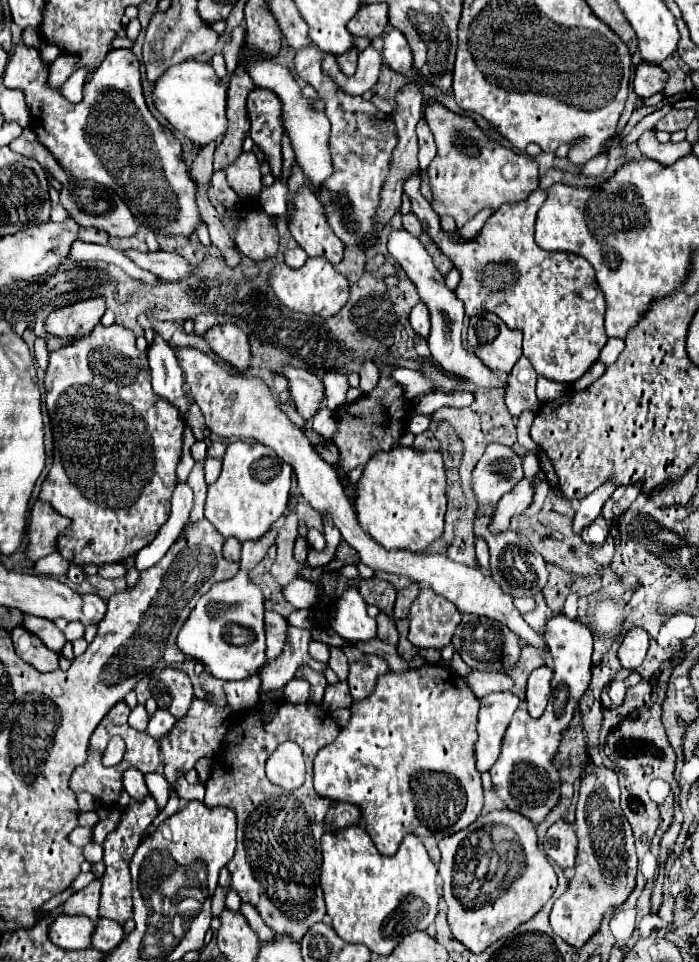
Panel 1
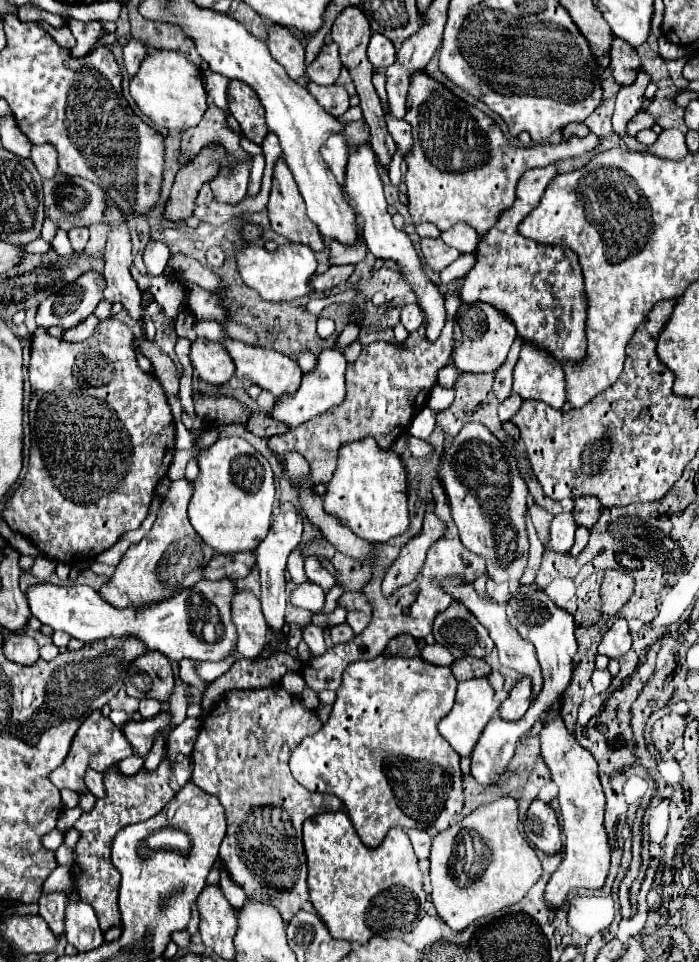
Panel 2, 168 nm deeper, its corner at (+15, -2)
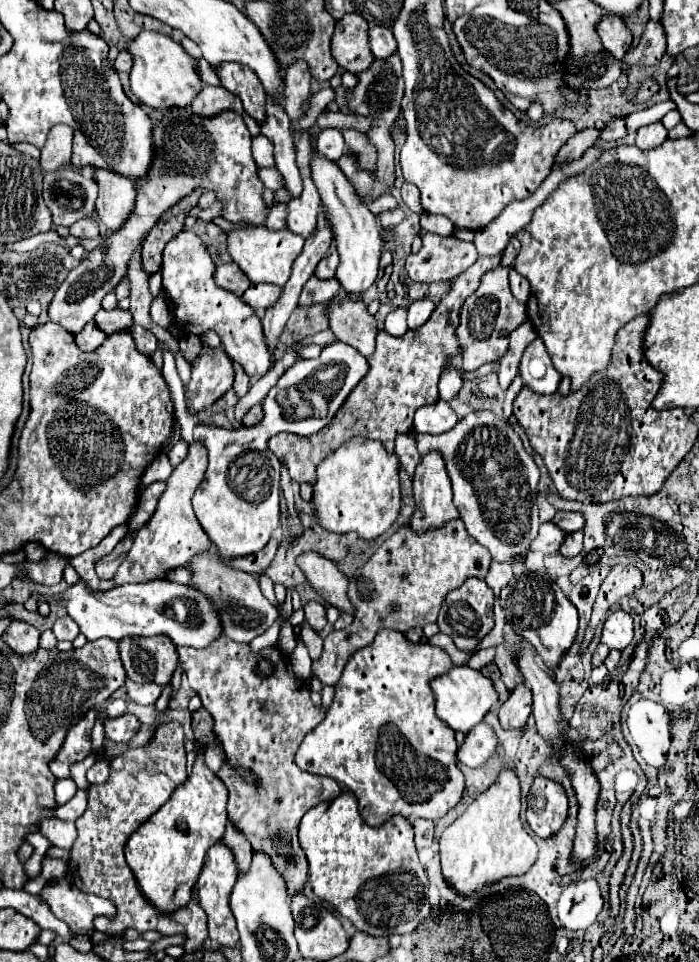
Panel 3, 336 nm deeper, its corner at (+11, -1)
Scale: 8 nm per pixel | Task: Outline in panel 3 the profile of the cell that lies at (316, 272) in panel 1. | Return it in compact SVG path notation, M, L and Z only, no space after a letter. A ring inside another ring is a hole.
M208 223L206 227L208 237L216 239L220 233L226 235L228 241L228 253L232 257L232 261L238 263L238 267L256 283L274 283L274 285L284 285L288 281L290 269L294 259L300 255L302 247L304 247L304 237L292 233L290 229L268 229L264 225L258 227L240 227L240 229L232 229L232 231L222 231L216 223Z

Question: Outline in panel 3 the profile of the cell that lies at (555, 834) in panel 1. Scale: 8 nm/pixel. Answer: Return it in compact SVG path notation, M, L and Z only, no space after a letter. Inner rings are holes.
M536 775L532 789L528 793L528 809L526 809L526 821L530 829L538 837L546 839L564 825L566 813L568 813L568 797L564 793L564 787L552 779Z

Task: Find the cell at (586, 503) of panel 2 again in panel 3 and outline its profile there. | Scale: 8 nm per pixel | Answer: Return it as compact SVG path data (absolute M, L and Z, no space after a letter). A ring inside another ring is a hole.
M558 511L552 519L552 523L556 523L562 531L566 533L574 533L580 531L584 525L584 517L580 513L566 513L566 511Z

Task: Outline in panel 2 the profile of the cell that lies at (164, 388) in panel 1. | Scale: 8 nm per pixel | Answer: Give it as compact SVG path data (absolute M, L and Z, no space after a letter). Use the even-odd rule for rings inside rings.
M108 206L106 208L106 220L108 224L112 226L112 232L108 236L108 242L106 242L106 252L104 252L104 268L102 268L102 276L106 280L106 288L104 288L104 300L108 300L110 304L114 302L120 302L128 316L136 322L142 320L142 292L136 284L136 280L132 278L130 274L130 268L132 268L132 244L130 244L130 234L128 234L128 228L126 228L126 218L124 214L116 208L116 206Z

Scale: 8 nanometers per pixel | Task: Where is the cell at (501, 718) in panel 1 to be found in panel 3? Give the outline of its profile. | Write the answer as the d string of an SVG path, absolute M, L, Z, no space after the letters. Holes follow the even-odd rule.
M452 667L446 675L432 679L430 689L436 699L436 715L442 721L446 721L454 731L462 731L462 733L468 733L476 723L480 723L482 717L498 701L492 681L472 667Z

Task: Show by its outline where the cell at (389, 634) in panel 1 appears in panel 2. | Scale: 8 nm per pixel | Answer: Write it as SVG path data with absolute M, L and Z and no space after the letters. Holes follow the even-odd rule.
M346 592L340 598L340 606L348 610L346 622L350 624L350 628L356 634L364 632L364 628L368 626L368 620L372 620L372 606L368 604L366 596L362 592Z

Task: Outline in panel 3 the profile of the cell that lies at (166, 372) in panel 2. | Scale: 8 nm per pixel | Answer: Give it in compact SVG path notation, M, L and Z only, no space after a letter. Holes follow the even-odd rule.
M134 325L134 327L130 329L130 333L132 333L132 339L134 339L138 351L142 351L144 355L152 355L152 353L154 353L154 349L156 349L156 345L158 345L158 339L154 337L152 331L148 331L148 329L140 327L140 325Z

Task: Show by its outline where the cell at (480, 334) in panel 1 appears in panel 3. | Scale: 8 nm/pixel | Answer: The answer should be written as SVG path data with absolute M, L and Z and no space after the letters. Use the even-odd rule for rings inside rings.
M498 265L492 271L484 273L484 279L480 281L480 287L476 293L472 293L460 311L460 325L456 329L456 337L460 343L460 355L462 355L462 369L474 371L484 363L498 361L508 351L508 337L510 333L526 321L526 305L518 303L508 287L508 273L512 267Z

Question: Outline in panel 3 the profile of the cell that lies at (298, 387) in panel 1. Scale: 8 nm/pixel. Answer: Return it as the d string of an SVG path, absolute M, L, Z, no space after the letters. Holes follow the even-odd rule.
M180 231L166 245L162 263L162 287L172 303L174 321L178 321L178 325L186 333L194 335L204 335L206 331L218 333L218 337L222 339L222 347L230 355L230 359L240 363L250 377L254 379L262 377L268 369L272 369L272 357L262 333L260 317L238 295L232 295L232 291L216 287L212 279L214 271L216 271L214 259L206 251L206 245L200 241L200 237L194 235L192 231Z

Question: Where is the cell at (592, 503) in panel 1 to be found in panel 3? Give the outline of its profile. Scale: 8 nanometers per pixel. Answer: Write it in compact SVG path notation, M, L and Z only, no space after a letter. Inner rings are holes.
M544 523L536 535L536 539L530 543L530 551L540 551L540 553L556 553L558 547L564 541L564 531L558 529L554 523Z

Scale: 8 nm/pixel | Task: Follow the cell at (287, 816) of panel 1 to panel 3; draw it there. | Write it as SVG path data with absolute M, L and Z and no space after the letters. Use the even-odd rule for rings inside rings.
M220 635L212 647L178 647L178 655L190 687L214 717L214 735L228 757L228 763L218 771L230 793L228 817L246 833L254 851L272 857L276 869L288 883L288 895L302 893L308 879L308 863L298 843L300 819L314 805L332 801L342 793L334 779L300 771L294 761L304 735L324 719L324 709L310 701L308 683L296 679L288 657L278 647L252 653L248 643L236 643ZM262 659L270 661L274 669L268 677L258 675L258 663ZM236 767L252 769L260 777L260 785L248 785L236 773Z

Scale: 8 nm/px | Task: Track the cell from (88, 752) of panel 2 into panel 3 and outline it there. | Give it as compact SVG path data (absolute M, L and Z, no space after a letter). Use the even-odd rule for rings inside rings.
M88 711L76 727L72 727L64 739L64 745L60 747L56 759L52 759L50 771L54 777L70 777L70 765L76 761L82 761L90 753L90 731L96 721L96 711Z

